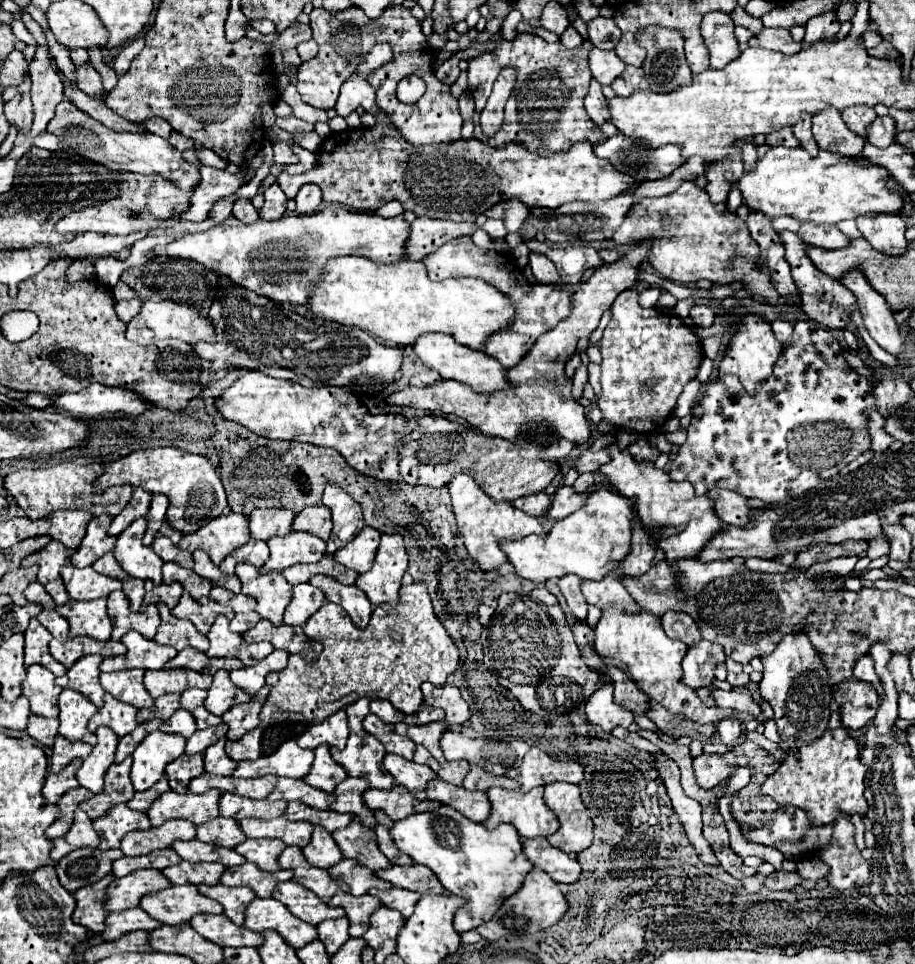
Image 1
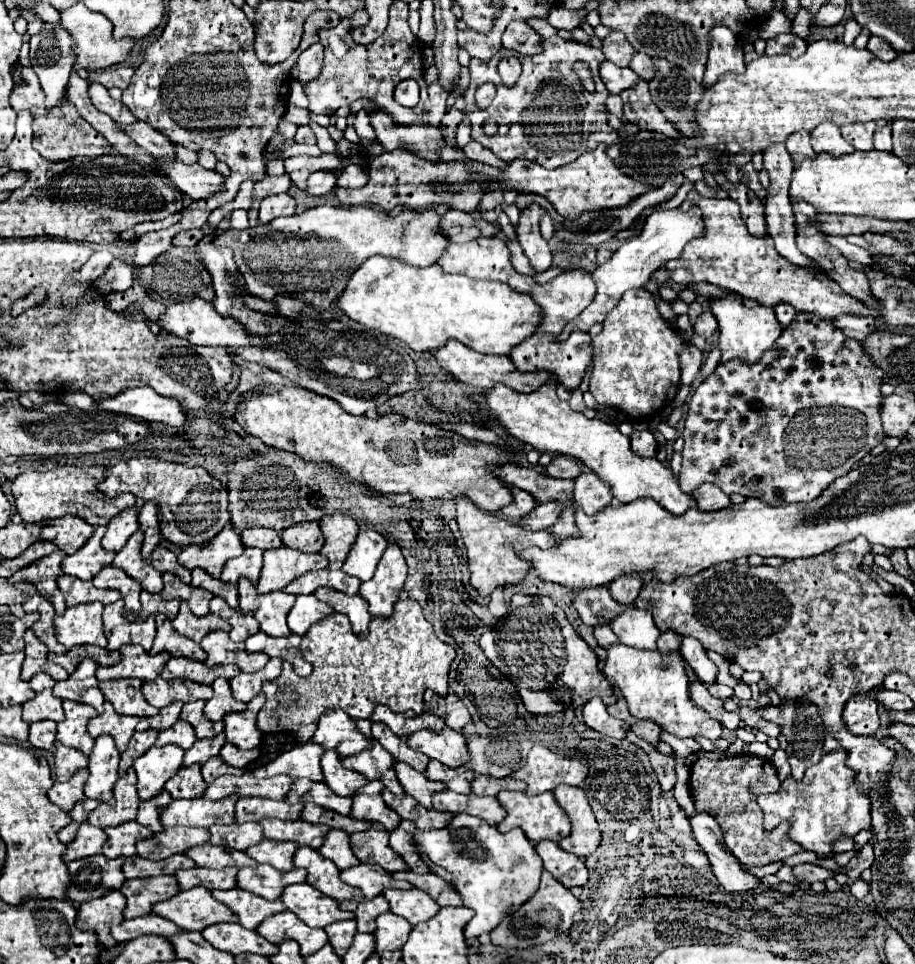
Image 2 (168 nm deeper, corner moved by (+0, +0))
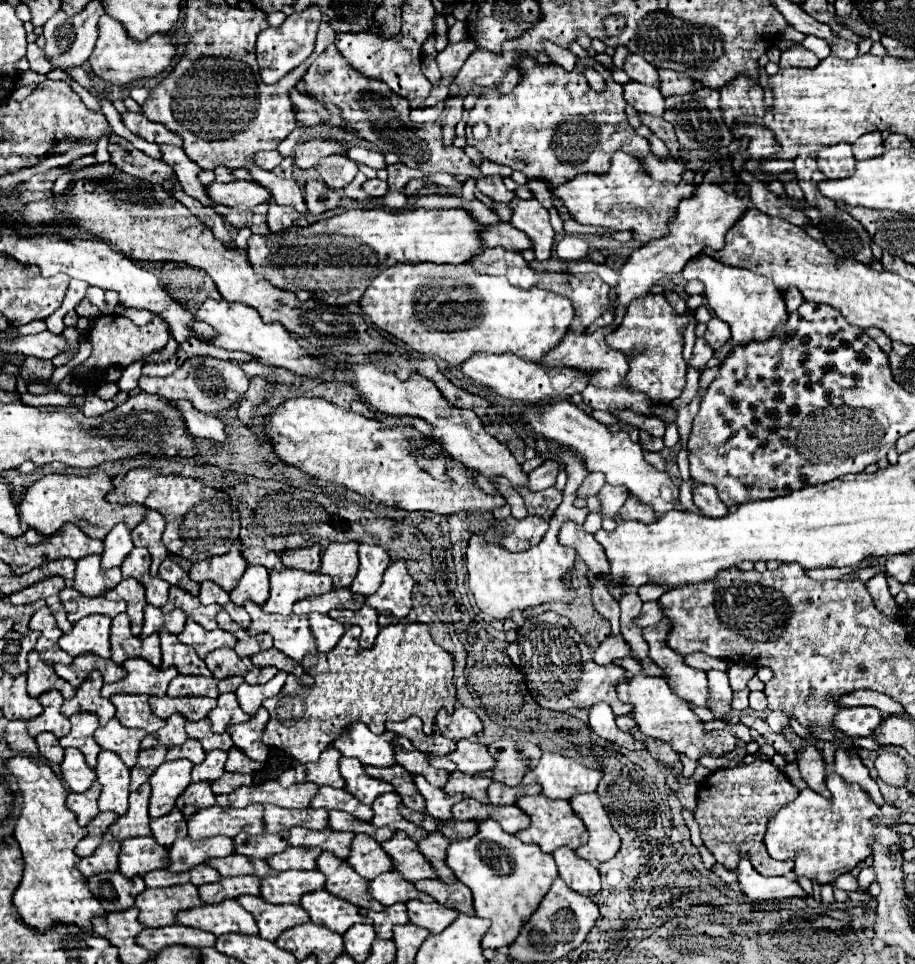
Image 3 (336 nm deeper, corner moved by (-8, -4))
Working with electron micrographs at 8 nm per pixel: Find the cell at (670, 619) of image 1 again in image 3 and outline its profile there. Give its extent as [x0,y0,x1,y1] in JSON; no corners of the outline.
[707,670,733,718]

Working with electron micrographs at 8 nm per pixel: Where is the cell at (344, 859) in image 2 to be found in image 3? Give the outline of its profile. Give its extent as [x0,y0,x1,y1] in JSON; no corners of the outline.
[347,834,391,880]

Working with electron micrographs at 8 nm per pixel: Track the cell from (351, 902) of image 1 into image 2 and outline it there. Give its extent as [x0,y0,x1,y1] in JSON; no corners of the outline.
[341,896,389,932]

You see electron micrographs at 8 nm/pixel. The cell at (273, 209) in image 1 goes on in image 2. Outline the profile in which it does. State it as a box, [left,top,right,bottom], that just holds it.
[259,194,295,224]

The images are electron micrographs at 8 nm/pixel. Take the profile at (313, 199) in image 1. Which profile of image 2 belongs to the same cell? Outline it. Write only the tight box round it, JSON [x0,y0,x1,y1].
[307,172,337,196]

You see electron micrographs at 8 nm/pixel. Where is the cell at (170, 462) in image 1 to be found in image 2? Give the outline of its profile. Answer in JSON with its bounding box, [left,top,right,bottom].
[97,458,229,546]

